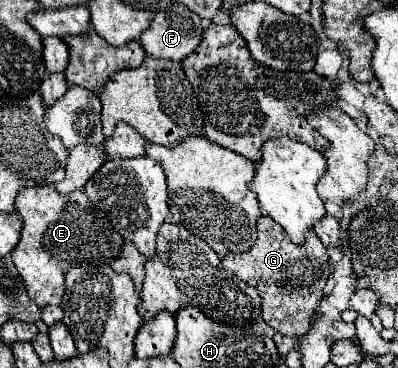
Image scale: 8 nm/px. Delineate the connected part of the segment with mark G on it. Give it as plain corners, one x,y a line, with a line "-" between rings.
269,216
260,217
257,225
259,231
255,231
253,247
239,251
239,255
221,255
221,265
233,271
241,281
257,287
261,295
261,317
269,327
291,337
305,335
315,307
325,297
323,289
331,275
327,249
313,231
307,231
307,241
303,245
295,245

